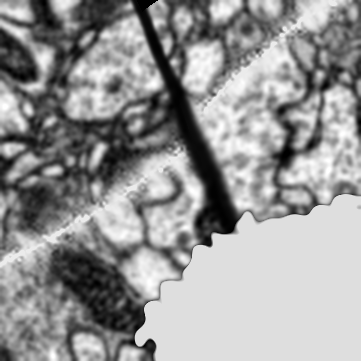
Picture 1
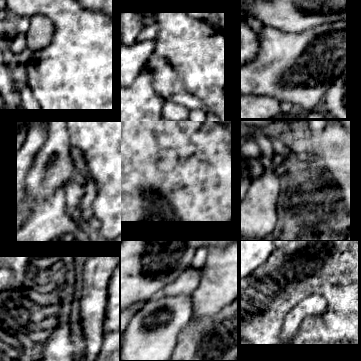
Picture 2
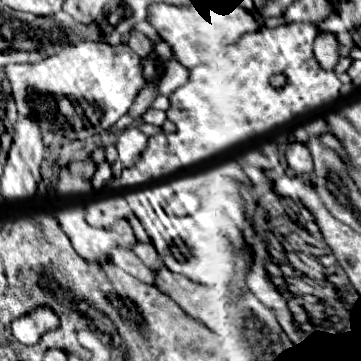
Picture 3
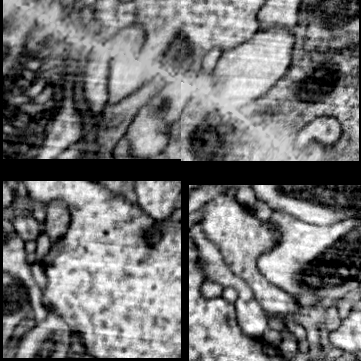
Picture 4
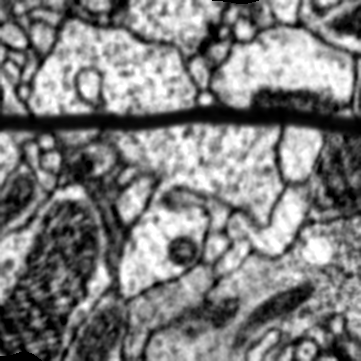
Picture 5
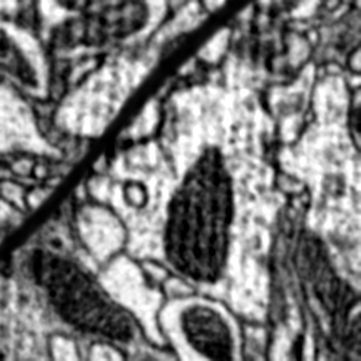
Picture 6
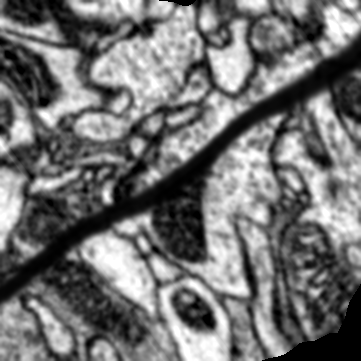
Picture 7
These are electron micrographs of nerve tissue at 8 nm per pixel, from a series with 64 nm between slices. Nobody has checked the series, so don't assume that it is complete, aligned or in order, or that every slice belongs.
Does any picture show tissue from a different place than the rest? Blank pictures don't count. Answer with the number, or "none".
none

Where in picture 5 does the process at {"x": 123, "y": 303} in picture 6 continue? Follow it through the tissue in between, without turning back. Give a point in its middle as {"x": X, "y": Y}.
{"x": 269, "y": 243}

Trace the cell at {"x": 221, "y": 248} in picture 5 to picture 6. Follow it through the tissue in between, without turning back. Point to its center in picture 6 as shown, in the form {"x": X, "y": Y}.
{"x": 174, "y": 287}

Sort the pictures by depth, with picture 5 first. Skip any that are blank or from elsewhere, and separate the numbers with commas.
5, 3, 4, 2, 7, 1, 6

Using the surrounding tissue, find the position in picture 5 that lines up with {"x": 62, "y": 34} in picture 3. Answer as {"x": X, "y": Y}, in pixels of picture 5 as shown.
{"x": 306, "y": 21}

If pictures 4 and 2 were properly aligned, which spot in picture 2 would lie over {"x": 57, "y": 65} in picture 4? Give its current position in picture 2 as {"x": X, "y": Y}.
{"x": 61, "y": 290}

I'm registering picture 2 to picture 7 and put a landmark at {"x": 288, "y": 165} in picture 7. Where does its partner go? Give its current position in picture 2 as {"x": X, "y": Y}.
{"x": 77, "y": 184}

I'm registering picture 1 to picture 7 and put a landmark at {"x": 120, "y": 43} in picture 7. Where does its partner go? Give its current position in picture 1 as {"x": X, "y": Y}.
{"x": 113, "y": 25}

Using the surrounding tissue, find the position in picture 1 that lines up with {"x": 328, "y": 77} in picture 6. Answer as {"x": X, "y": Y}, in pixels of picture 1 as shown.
{"x": 338, "y": 87}

